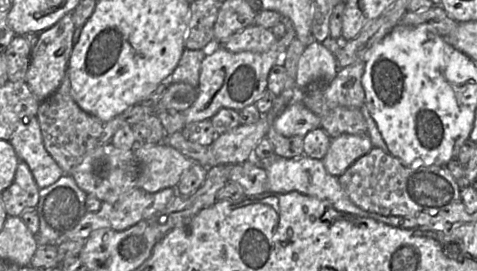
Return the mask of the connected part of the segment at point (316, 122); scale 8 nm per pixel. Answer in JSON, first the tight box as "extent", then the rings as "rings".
{"extent":[273,100,320,137],"rings":[[[296,100],[276,118],[273,128],[284,137],[304,137],[311,130],[320,128],[320,119]]]}

